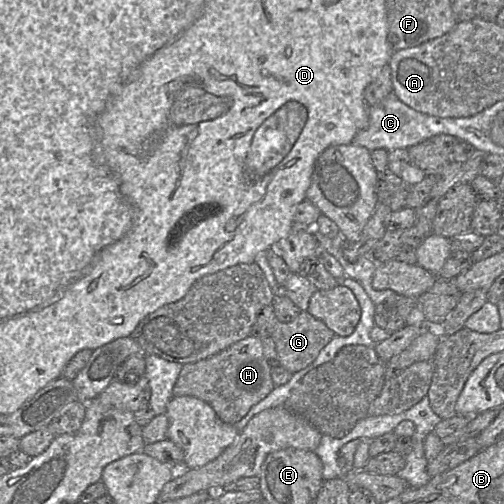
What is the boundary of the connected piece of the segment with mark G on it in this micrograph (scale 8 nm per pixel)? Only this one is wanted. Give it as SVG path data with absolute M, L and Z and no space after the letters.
M306 310L290 322L278 322L272 337L280 366L291 374L306 368L335 336Z

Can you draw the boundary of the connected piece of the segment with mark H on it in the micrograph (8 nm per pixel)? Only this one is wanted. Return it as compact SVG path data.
M249 335L213 356L183 364L173 387L173 396L201 399L213 408L222 422L233 425L273 388L271 367L264 357L262 340Z

